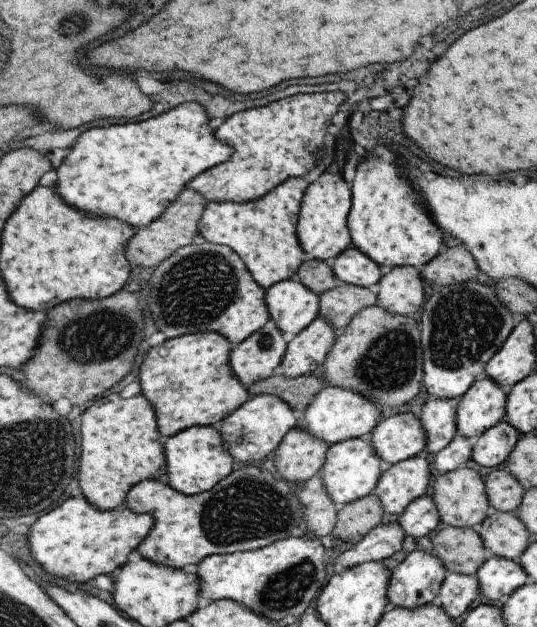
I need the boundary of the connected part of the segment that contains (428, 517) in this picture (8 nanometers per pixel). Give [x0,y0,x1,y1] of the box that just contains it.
[398,492,440,539]

